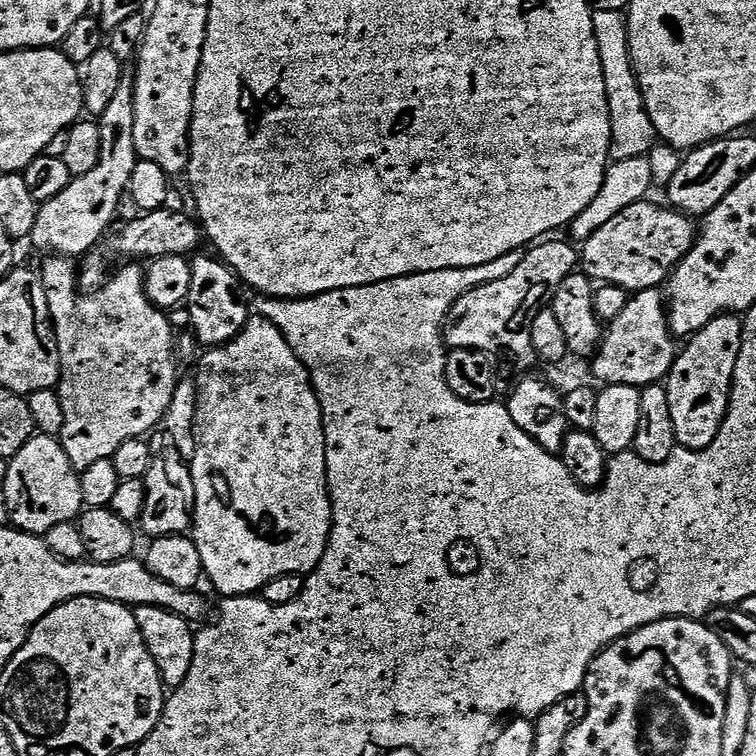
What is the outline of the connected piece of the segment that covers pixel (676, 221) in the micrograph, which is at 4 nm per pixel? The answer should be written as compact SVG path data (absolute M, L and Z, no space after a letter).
M641 202L622 210L610 218L602 230L583 241L582 268L593 281L613 284L624 288L629 294L660 288L672 269L695 244L698 228L685 213L671 206L659 208L648 203Z

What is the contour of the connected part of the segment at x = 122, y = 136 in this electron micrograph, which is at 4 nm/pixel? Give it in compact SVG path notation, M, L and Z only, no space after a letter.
M121 79L118 94L114 102L106 106L104 115L98 123L102 134L100 161L90 174L73 178L70 186L58 198L40 205L40 213L34 222L30 244L41 248L44 254L55 254L77 258L88 252L104 236L104 231L112 224L116 216L116 207L120 199L125 198L129 184L138 161L134 144L134 98L132 97L133 81Z

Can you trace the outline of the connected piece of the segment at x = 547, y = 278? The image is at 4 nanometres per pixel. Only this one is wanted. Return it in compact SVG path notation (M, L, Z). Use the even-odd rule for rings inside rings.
M548 238L529 247L524 252L522 262L518 262L518 266L510 270L510 274L470 289L466 294L462 294L462 298L458 298L458 302L452 304L452 309L445 316L442 325L444 342L449 349L473 348L475 352L486 353L489 358L509 356L510 359L517 360L520 364L528 364L531 360L537 359L532 345L532 319L551 301L558 286L562 286L562 282L566 282L569 274L577 271L578 268L577 249L575 252L571 248L573 245L567 239L566 241L552 239L556 238Z

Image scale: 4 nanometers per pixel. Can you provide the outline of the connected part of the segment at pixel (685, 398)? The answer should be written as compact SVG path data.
M736 314L716 316L683 345L666 377L670 398L670 418L674 418L676 443L681 448L700 452L718 438L718 430L728 412L732 395L732 379L736 373L738 354L742 346L744 325Z

